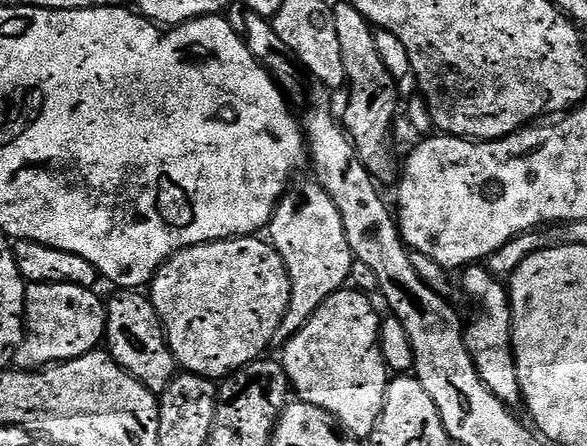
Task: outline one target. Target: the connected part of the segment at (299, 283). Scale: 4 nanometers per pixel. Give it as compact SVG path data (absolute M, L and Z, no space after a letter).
M318 181L310 182L288 186L275 206L269 224L269 242L281 261L285 261L285 269L291 278L289 305L274 338L279 345L286 345L330 295L348 286L351 266L357 261L351 251L349 237L345 237L345 221L341 221L341 213L337 205L333 205L333 197L325 193Z

